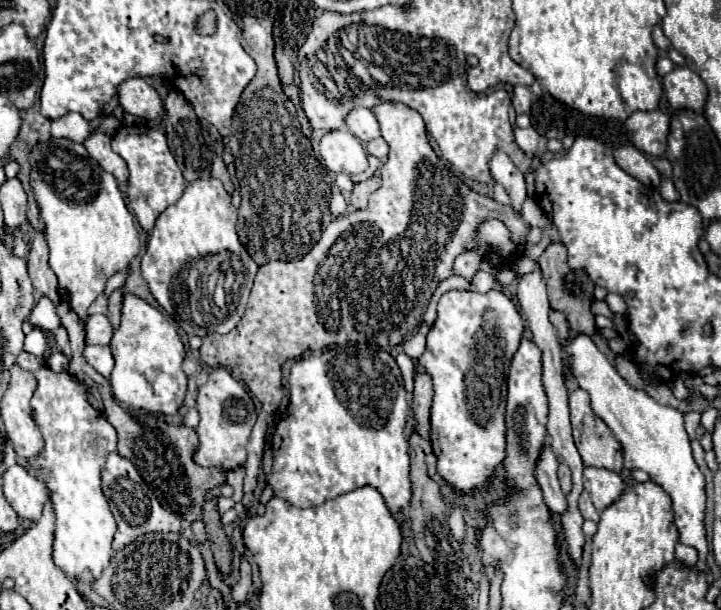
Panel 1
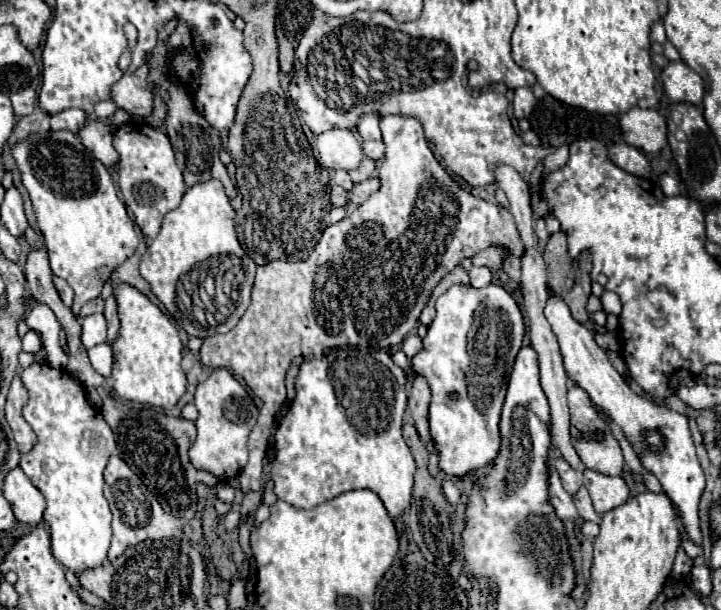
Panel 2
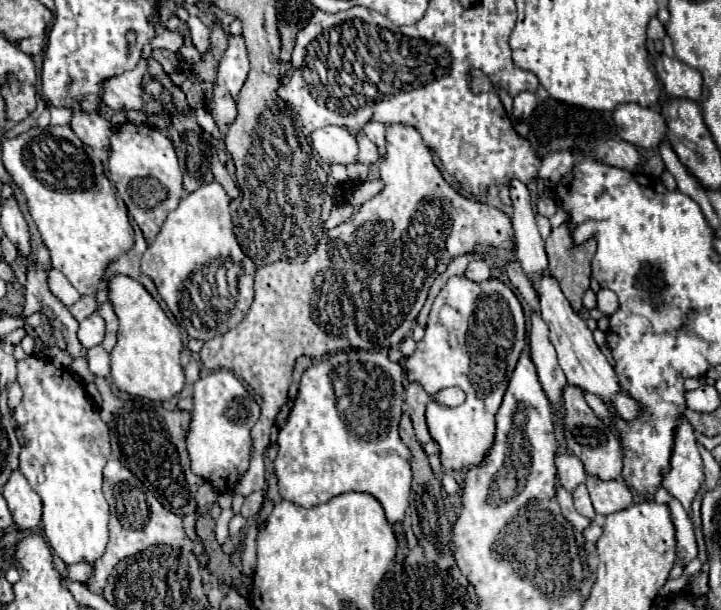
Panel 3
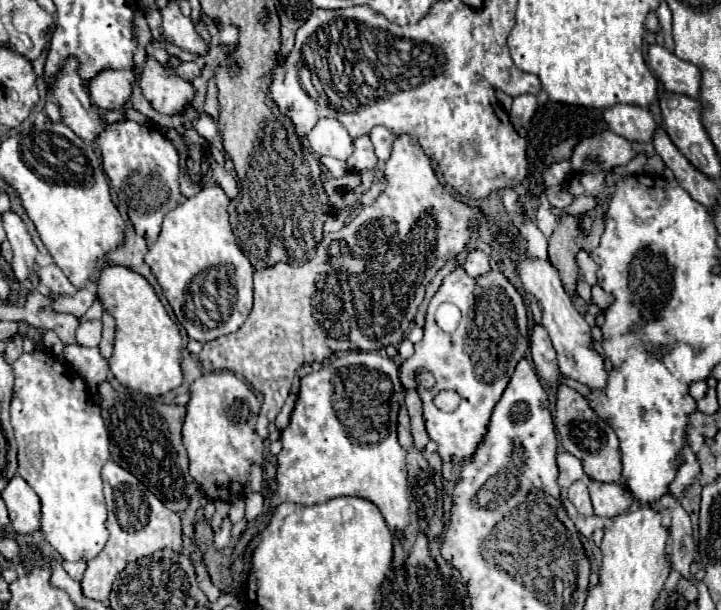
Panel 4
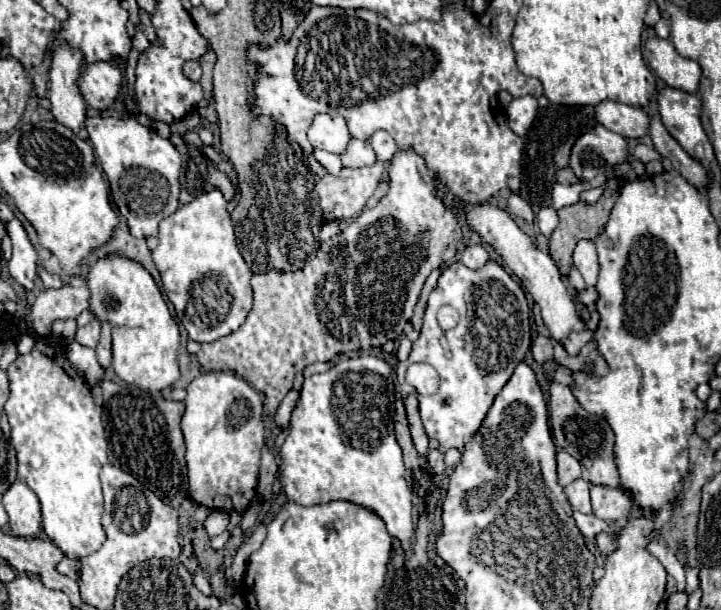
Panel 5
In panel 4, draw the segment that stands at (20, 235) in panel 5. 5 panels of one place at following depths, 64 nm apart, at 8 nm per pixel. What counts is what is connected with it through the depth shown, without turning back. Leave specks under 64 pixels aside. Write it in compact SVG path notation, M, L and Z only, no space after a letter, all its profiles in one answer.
M12 210L6 212L2 216L2 220L4 220L4 228L6 228L8 240L12 244L12 252L14 252L14 258L10 262L14 278L18 282L24 282L34 274L34 256L38 250L30 238L30 234L26 232L22 218L16 212L12 212Z

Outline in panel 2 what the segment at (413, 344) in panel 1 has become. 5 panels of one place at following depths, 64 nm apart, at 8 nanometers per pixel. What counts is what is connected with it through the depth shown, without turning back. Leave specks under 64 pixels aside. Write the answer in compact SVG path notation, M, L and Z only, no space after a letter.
M416 334L406 336L404 342L402 342L402 352L404 352L408 358L412 358L416 352L420 352L420 348L422 348L422 340L420 340Z

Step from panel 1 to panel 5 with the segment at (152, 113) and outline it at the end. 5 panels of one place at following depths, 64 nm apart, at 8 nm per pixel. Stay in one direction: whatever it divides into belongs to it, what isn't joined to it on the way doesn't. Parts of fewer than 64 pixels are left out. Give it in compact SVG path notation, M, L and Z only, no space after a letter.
M92 62L82 66L82 72L76 80L76 86L92 110L108 110L120 96L124 84L124 76L120 68L112 66L110 62Z

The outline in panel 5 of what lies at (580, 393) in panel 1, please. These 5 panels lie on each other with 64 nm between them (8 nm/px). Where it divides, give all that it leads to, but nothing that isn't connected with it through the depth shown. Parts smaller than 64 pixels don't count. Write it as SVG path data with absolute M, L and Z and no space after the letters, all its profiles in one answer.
M548 378L548 386L550 386L550 394L548 394L550 424L552 424L552 434L554 434L556 446L566 450L568 454L572 454L578 462L582 462L582 466L584 466L582 478L584 480L588 480L592 484L608 486L608 488L620 488L620 478L618 478L616 464L614 464L614 432L612 432L612 428L606 424L604 418L588 416L576 404L576 398L572 396L572 390L568 386L554 382L554 378Z

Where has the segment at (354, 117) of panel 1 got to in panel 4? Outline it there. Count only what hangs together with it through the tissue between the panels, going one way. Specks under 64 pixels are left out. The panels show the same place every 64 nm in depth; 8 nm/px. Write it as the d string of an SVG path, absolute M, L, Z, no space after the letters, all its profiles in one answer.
M376 126L372 130L372 144L374 144L374 150L378 152L378 160L388 160L390 158L390 152L392 152L392 132L388 132L386 128L380 128Z

